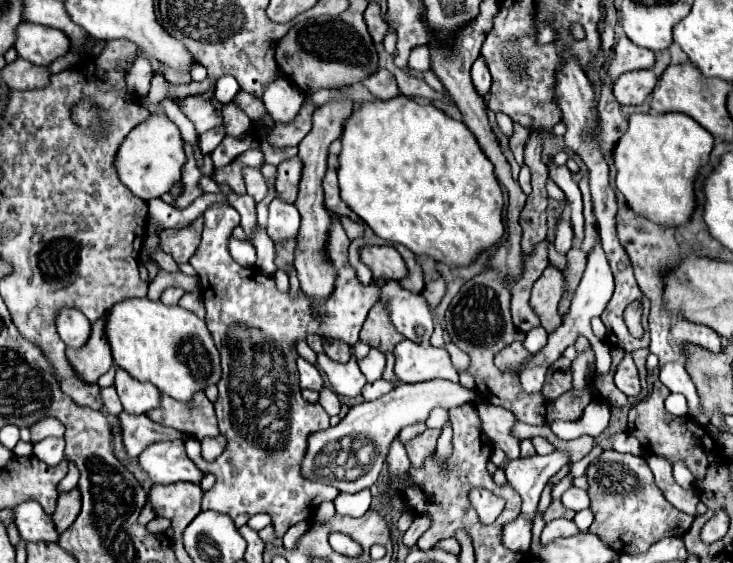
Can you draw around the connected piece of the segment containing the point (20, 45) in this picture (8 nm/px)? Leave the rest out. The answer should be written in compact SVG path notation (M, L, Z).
M20 22L16 28L14 48L20 58L36 64L48 66L56 58L64 56L70 48L68 36L56 28L44 28L32 22Z

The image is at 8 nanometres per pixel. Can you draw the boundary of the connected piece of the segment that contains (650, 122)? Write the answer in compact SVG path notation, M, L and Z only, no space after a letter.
M666 112L664 116L660 114L632 114L628 118L628 130L624 136L618 140L614 148L614 166L616 166L616 188L624 194L628 206L662 226L678 226L686 224L694 210L694 176L698 168L708 162L708 156L714 146L714 136L706 130L700 128L690 116L684 116L682 112Z

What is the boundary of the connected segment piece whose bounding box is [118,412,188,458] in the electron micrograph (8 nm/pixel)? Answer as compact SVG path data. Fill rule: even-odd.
M120 412L118 420L120 420L120 428L122 428L124 450L130 458L136 458L152 442L176 440L176 438L186 440L188 438L186 434L182 434L174 428L166 428L166 426L152 422L146 414L138 416L138 414L130 414L130 412Z

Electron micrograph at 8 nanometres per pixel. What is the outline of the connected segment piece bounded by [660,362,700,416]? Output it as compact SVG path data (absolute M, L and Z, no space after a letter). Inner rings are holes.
M668 362L660 366L660 382L670 388L670 392L680 392L688 400L688 410L692 416L700 412L700 400L696 394L696 388L684 368L682 362Z

